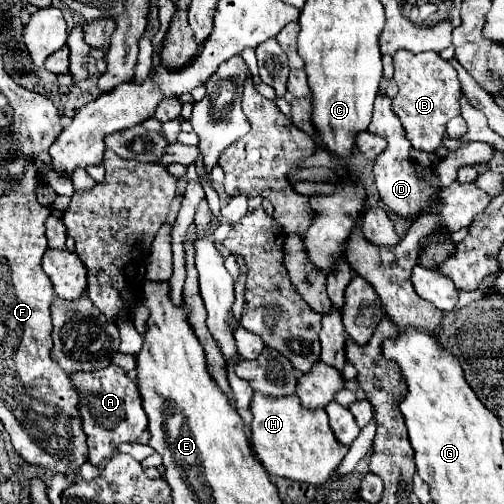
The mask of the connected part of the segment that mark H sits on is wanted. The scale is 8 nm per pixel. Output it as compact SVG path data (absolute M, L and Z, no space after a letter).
M255 393L251 413L251 445L269 475L309 485L323 485L349 451L349 447L343 447L333 435L325 409L305 409L301 401L297 401L297 395L273 399Z

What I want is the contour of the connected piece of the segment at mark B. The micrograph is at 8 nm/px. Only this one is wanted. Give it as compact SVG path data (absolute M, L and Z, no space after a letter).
M399 49L393 55L393 63L393 79L399 87L399 93L395 95L391 109L399 117L405 129L405 137L411 141L413 147L421 151L435 151L437 147L441 147L447 121L459 115L461 85L457 79L457 71L453 69L453 65L449 65L449 61L441 59L441 55L433 51L413 55L405 49Z

